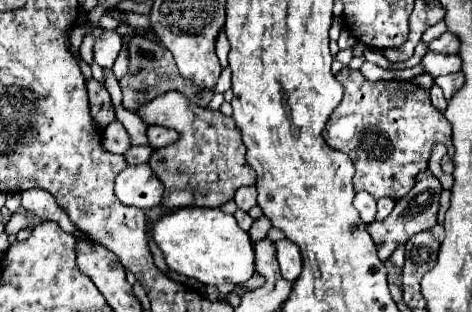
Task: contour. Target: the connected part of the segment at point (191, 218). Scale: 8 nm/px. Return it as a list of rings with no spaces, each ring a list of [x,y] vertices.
[[[179,207],[161,215],[151,225],[151,237],[163,251],[171,271],[193,277],[205,285],[245,283],[255,273],[255,255],[249,235],[237,225],[235,217],[221,209]]]

